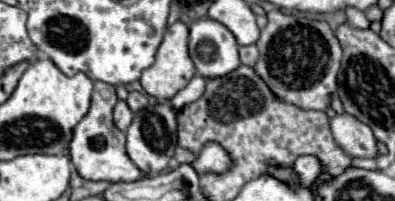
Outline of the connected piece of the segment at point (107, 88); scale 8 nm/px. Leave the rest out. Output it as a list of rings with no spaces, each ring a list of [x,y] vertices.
[[[107,82],[93,84],[93,98],[87,116],[75,126],[71,142],[67,146],[69,158],[77,174],[85,180],[107,180],[107,182],[133,182],[143,176],[143,172],[131,162],[125,150],[125,134],[113,124],[113,106],[117,102],[115,88]]]

